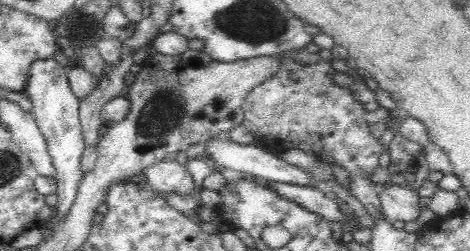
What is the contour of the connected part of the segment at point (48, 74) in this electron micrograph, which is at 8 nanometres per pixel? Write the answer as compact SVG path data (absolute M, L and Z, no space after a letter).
M54 58L38 59L30 67L24 92L32 102L31 114L35 117L38 129L45 137L45 142L56 170L57 203L56 220L62 221L72 204L83 178L80 166L83 142L81 123L79 122L79 99L72 93L66 67L62 67Z

